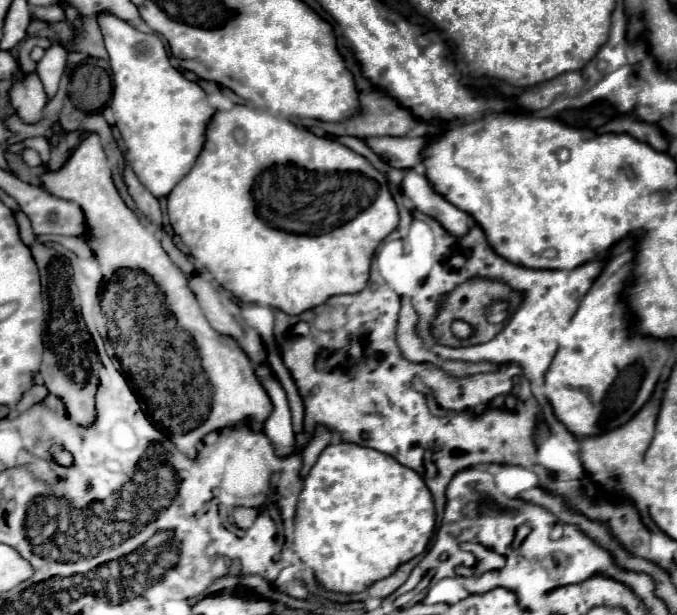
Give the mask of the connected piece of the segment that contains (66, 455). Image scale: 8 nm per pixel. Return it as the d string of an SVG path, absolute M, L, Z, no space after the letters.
M51 446L51 450L53 450L55 464L59 464L59 466L71 466L73 464L71 452L67 452L63 446Z

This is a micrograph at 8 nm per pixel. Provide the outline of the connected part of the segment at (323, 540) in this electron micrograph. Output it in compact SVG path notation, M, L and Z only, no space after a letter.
M329 444L297 498L293 548L327 592L357 594L419 556L435 532L435 504L425 480L395 458L357 444Z

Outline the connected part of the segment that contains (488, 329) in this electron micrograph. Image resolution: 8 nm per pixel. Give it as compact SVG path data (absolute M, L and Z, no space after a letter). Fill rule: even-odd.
M475 276L463 284L459 284L459 288L453 288L447 298L443 300L443 304L439 304L437 308L437 316L433 320L433 326L431 326L431 334L435 336L435 340L443 346L453 346L453 348L459 348L459 346L467 346L467 344L483 344L487 340L491 340L491 336L497 336L501 330L503 330L503 324L489 324L487 320L487 306L495 300L509 300L511 304L511 310L515 312L515 308L519 308L519 300L523 300L523 292L515 292L507 282L503 280L487 280L483 276ZM455 320L465 320L469 322L473 328L475 328L475 336L471 336L469 340L459 340L451 334L451 324Z

